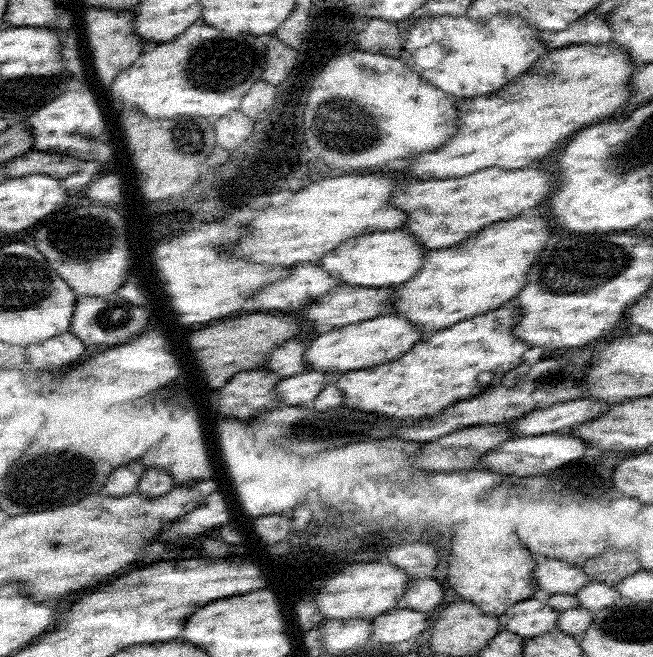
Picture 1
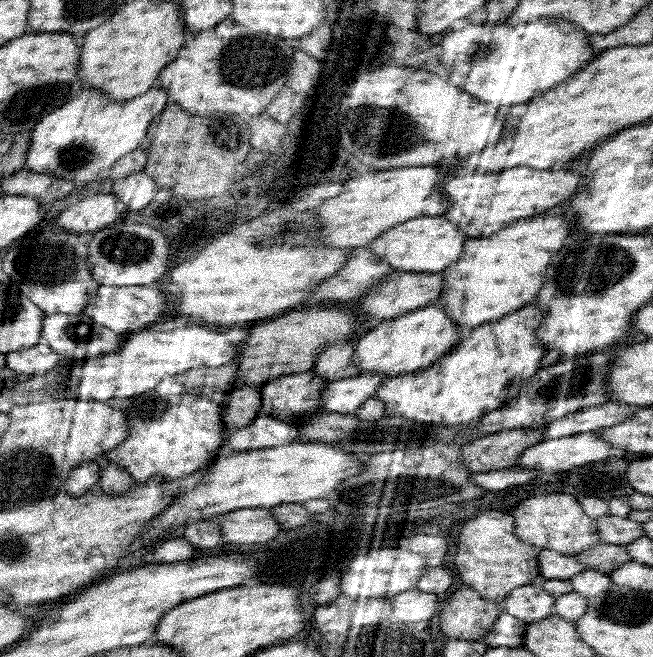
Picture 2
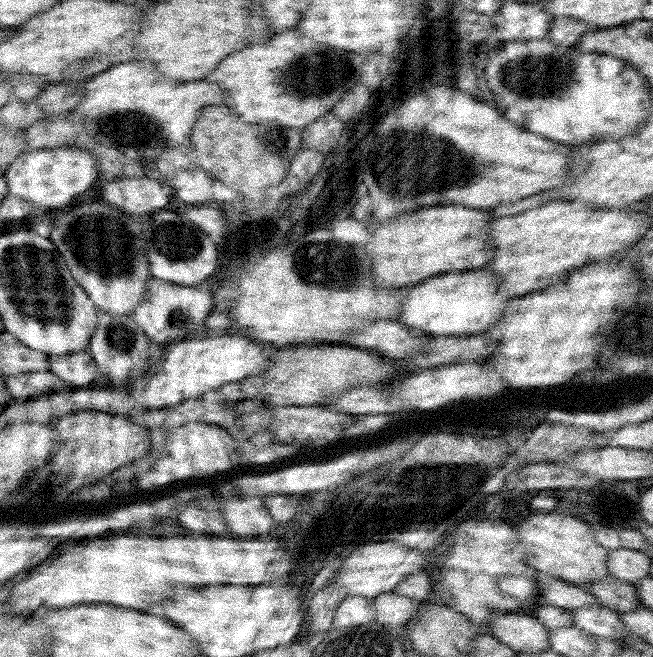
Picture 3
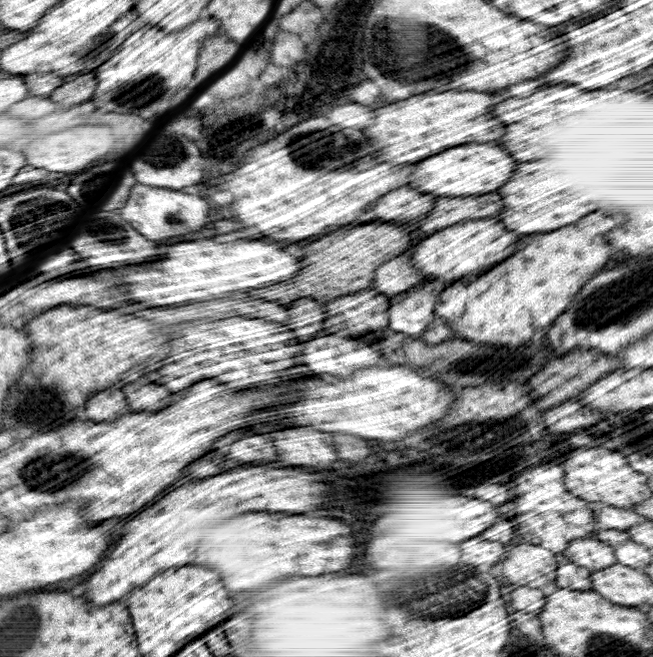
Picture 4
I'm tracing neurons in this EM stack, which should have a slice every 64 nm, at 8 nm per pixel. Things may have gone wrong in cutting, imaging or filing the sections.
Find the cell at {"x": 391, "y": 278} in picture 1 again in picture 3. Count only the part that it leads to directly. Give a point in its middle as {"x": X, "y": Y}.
{"x": 473, "y": 302}

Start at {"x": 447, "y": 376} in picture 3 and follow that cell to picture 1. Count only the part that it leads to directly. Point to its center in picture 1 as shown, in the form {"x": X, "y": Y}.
{"x": 367, "y": 344}

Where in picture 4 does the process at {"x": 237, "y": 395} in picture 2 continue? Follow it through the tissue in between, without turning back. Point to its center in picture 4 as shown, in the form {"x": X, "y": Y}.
{"x": 306, "y": 316}

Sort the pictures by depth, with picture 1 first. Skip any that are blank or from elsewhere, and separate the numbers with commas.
1, 2, 4, 3

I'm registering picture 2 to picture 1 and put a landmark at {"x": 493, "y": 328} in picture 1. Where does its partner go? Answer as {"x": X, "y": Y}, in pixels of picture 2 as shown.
{"x": 510, "y": 332}

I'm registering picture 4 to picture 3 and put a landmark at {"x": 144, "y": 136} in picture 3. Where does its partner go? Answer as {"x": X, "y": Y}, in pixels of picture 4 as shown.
{"x": 157, "y": 93}

